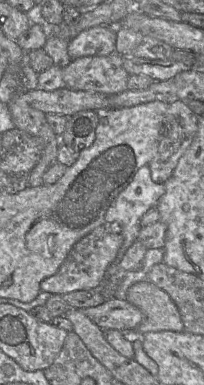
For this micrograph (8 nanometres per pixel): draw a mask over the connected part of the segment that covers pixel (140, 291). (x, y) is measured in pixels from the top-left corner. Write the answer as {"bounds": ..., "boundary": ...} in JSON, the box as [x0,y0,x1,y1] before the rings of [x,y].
{"bounds":[126,281,185,338],"boundary":[[[148,281],[134,284],[129,288],[126,300],[143,314],[141,323],[133,331],[138,338],[148,332],[185,331],[178,307],[156,285]]]}

